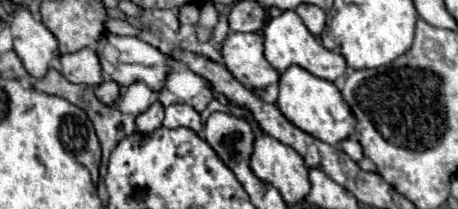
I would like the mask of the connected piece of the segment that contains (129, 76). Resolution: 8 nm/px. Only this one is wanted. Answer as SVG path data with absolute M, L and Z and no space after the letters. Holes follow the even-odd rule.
M105 34L101 40L99 40L99 48L97 48L97 54L99 54L99 60L101 60L101 66L103 66L103 72L113 78L119 86L127 86L127 84L135 84L135 80L143 80L151 90L159 92L165 88L165 82L167 82L167 76L171 72L171 66L169 66L169 56L165 56L159 48L139 40L137 36L115 36L115 34ZM111 44L117 48L119 52L119 60L117 64L111 64L105 56L103 56L103 48Z

